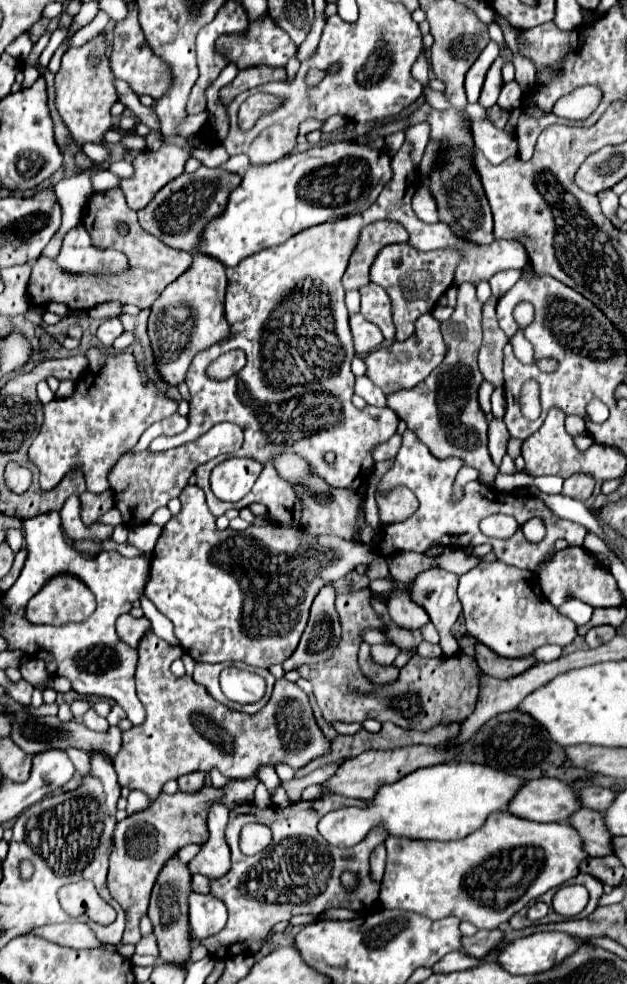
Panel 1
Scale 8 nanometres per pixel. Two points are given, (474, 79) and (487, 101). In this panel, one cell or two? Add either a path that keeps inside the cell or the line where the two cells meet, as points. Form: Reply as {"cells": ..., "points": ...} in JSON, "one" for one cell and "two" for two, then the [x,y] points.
{"cells":"two","points":[[478,103],[487,72],[491,67],[491,64],[493,64],[493,62],[500,56],[501,49]]}

